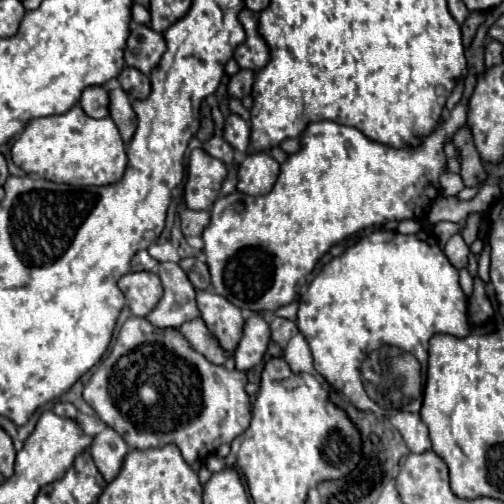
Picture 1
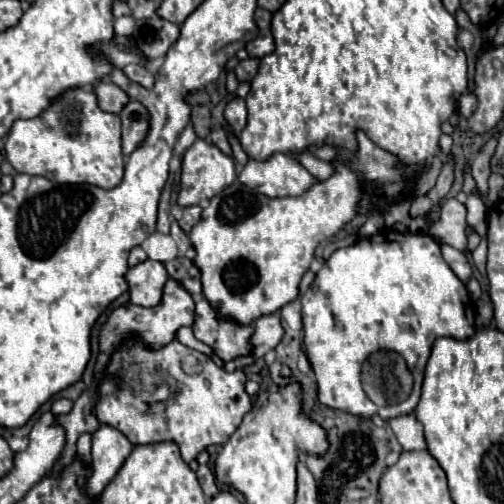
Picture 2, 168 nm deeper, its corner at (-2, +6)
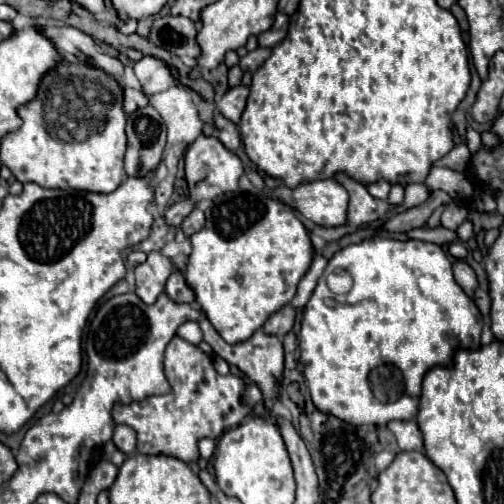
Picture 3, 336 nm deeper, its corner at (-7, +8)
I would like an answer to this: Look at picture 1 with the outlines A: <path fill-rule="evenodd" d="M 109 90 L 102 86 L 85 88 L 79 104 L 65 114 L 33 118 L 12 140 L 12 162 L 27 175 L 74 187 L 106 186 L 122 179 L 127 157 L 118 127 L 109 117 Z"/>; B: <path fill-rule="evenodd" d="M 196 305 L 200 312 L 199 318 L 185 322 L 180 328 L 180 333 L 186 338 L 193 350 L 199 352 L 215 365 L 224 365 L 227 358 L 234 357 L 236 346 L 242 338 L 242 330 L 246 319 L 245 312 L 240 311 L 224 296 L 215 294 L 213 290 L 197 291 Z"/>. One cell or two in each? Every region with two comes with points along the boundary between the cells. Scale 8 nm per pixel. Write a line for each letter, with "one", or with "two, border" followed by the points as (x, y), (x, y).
A: two, border (79, 104), (87, 115), (96, 118), (108, 117)
B: two, border (199, 316), (213, 337), (226, 358)

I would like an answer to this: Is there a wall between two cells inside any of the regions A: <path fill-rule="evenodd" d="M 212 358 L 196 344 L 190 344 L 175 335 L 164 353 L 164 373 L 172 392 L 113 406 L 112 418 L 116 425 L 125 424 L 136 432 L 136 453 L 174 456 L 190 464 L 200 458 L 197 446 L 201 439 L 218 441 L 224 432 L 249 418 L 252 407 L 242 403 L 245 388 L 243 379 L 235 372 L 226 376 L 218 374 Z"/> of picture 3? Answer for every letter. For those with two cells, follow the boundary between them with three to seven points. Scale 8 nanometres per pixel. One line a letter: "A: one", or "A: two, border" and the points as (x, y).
A: one

